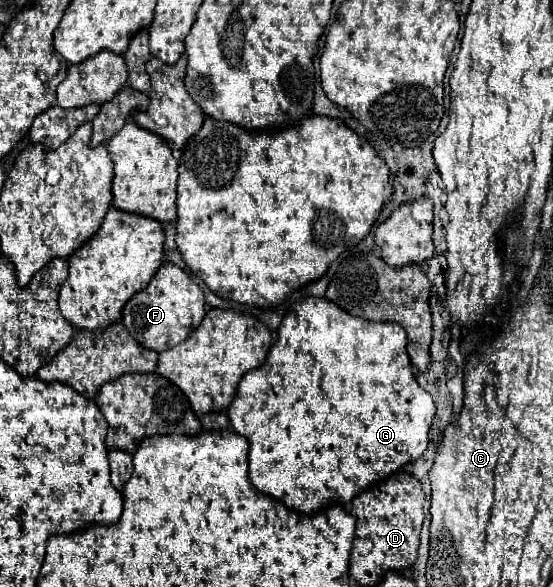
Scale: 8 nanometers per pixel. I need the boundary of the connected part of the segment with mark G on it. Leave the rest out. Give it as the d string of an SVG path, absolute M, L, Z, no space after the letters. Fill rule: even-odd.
M312 296L302 298L290 306L286 318L282 320L282 324L278 328L278 340L272 344L272 348L266 356L266 362L260 368L250 370L242 378L236 398L232 400L232 404L226 410L232 430L236 434L248 438L248 442L250 442L250 456L248 456L250 458L250 468L248 468L250 482L266 496L276 498L278 502L286 504L290 510L298 510L304 514L322 512L328 506L332 506L334 502L344 506L352 498L356 498L356 494L368 490L368 486L374 486L376 482L382 482L390 474L398 472L402 466L416 462L428 446L428 432L432 426L434 412L436 412L436 408L434 408L432 396L426 390L422 390L416 382L412 362L406 354L406 334L404 334L402 326L384 324L384 322L362 322L360 318L350 318L348 314L344 314L344 310L340 310L338 306L332 306L332 302L328 302L326 298L312 298Z

